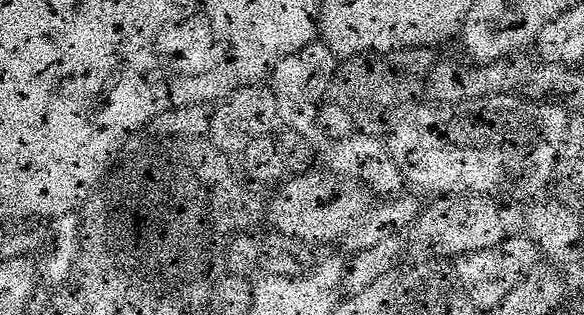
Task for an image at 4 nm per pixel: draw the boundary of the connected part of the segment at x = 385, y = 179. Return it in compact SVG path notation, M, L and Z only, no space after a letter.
M320 41L303 45L303 49L283 57L267 80L267 86L275 93L278 120L285 123L288 130L303 133L328 170L356 177L374 196L393 197L402 190L403 176L388 146L382 140L380 143L376 134L354 133L349 139L332 139L323 133L323 129L319 129L319 109L329 95L329 86L333 74L337 72L338 62L338 56L333 55L331 49L327 49L327 45Z

